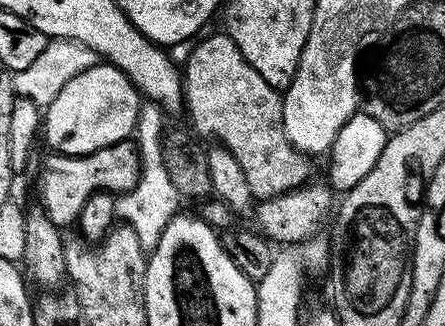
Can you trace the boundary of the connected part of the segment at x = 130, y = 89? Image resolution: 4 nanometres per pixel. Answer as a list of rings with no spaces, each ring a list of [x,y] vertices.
[[[97,64],[86,72],[74,76],[58,96],[48,105],[42,114],[42,138],[52,145],[51,149],[57,154],[93,154],[116,142],[125,141],[135,131],[136,123],[140,121],[142,95],[131,80],[111,64]]]

